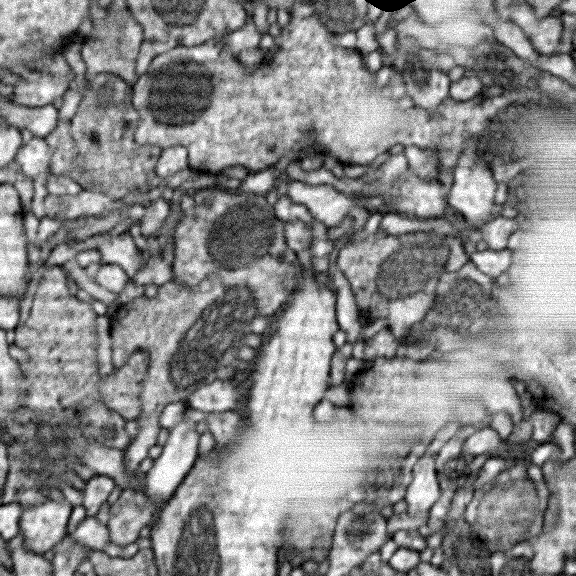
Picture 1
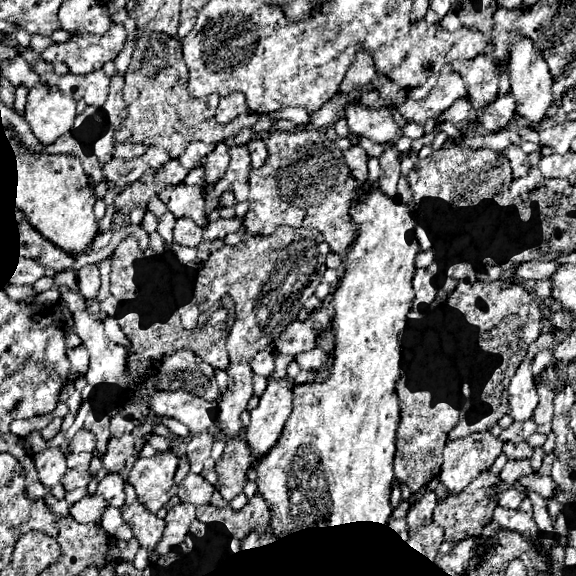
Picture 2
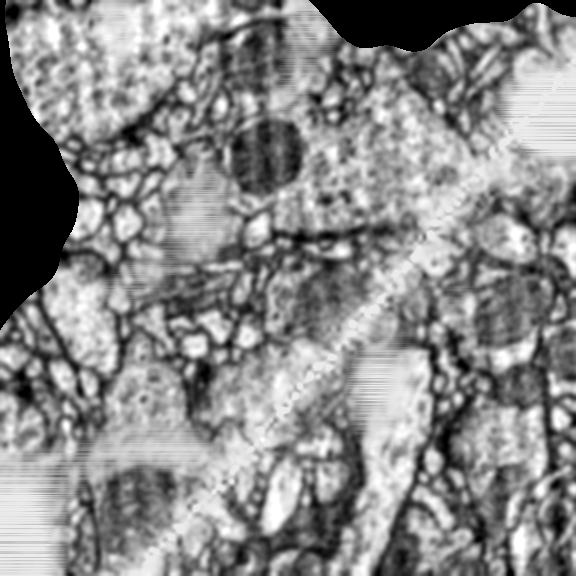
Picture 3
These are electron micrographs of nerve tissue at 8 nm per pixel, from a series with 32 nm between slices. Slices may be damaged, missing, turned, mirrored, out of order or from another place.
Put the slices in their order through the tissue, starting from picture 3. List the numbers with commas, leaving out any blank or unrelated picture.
3, 1, 2

